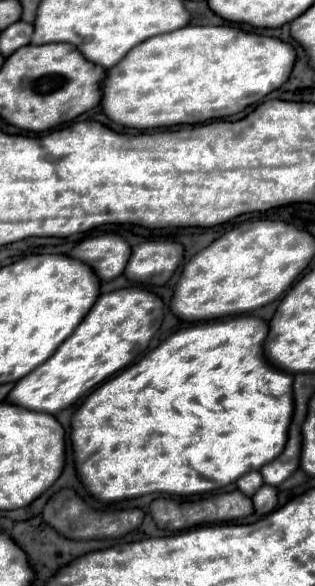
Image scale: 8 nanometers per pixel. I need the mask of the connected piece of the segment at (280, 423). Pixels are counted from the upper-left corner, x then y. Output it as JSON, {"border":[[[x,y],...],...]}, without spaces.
{"border":[[[234,316],[188,326],[90,392],[72,416],[76,470],[86,490],[102,502],[154,492],[190,496],[232,484],[242,474],[272,462],[288,440],[294,376],[266,360],[266,336],[268,324],[258,316]]]}

